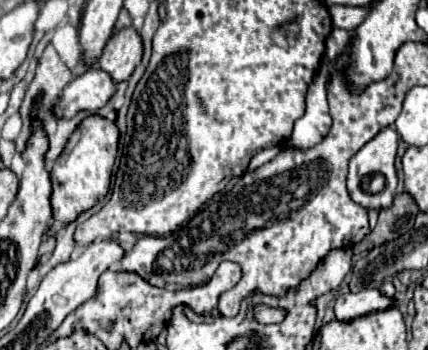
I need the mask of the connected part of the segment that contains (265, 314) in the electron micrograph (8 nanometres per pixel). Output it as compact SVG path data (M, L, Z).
M254 306L254 318L260 322L260 324L278 324L282 322L286 316L286 310L280 310L280 308L270 308L270 306Z

